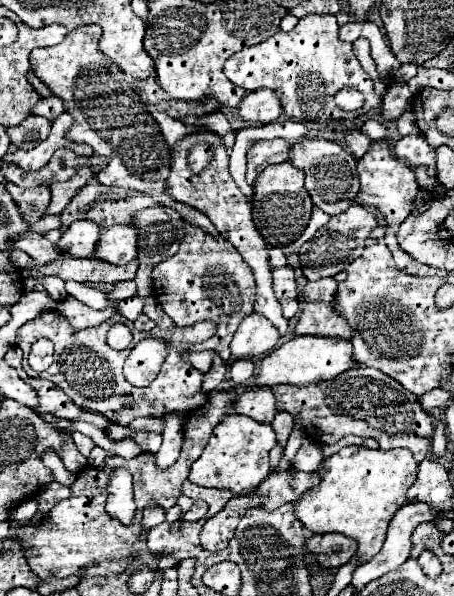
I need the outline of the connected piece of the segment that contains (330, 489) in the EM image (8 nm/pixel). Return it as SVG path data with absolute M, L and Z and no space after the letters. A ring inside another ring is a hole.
M349 445L323 459L321 483L309 489L295 505L295 515L313 533L343 533L357 541L356 558L361 563L373 559L385 537L387 521L399 505L407 503L407 489L415 483L417 461L409 449L379 451Z

